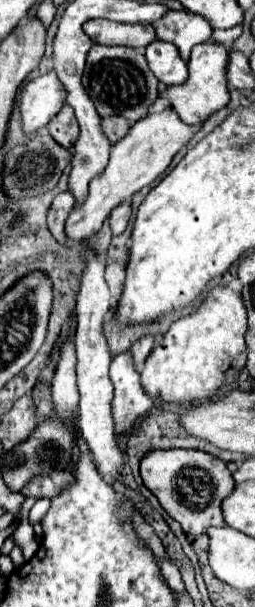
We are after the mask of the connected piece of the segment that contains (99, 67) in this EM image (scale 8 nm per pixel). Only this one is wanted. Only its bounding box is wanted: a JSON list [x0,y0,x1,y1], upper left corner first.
[83,44,157,120]

